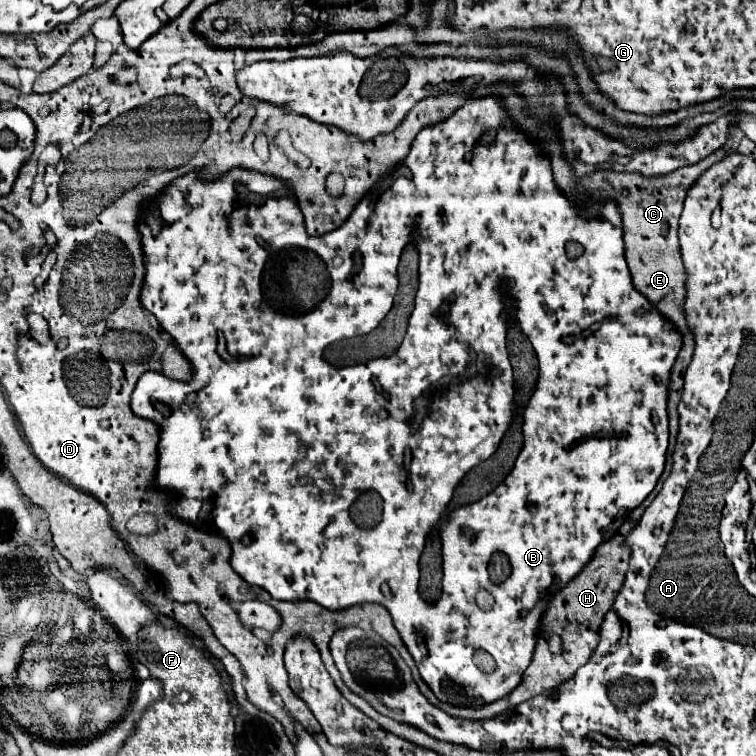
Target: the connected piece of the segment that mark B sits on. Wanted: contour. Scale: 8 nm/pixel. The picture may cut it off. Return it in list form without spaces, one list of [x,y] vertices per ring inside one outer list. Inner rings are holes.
[[[498,97],[468,99],[466,105],[460,107],[450,119],[438,125],[424,127],[414,139],[410,155],[396,165],[394,175],[384,177],[380,181],[380,187],[372,189],[356,205],[354,213],[348,217],[348,223],[344,223],[332,233],[326,233],[324,237],[314,239],[306,233],[304,217],[290,189],[284,181],[276,177],[246,169],[232,169],[228,175],[216,181],[204,181],[196,173],[188,173],[186,181],[190,183],[186,187],[186,207],[158,207],[158,211],[146,215],[144,223],[140,223],[146,263],[146,281],[140,299],[142,305],[160,321],[164,331],[174,337],[174,341],[194,367],[194,373],[188,383],[180,383],[156,371],[148,371],[138,379],[130,399],[130,409],[134,415],[150,419],[160,427],[156,485],[158,489],[178,495],[178,501],[172,507],[172,515],[190,525],[202,527],[202,521],[198,521],[202,519],[202,505],[206,501],[212,501],[212,515],[208,521],[214,529],[228,537],[232,545],[230,563],[234,571],[238,571],[240,577],[244,577],[250,585],[266,589],[274,599],[310,599],[330,611],[342,611],[346,607],[368,601],[384,605],[390,611],[394,627],[398,629],[406,649],[414,657],[422,679],[440,701],[476,709],[506,697],[520,683],[538,641],[540,617],[548,605],[548,599],[538,599],[538,595],[550,593],[550,583],[556,583],[556,577],[560,585],[566,585],[574,575],[578,575],[586,561],[590,561],[596,547],[610,539],[614,531],[622,525],[624,517],[634,507],[638,507],[646,499],[646,495],[652,493],[656,481],[664,471],[668,449],[666,395],[670,369],[676,361],[682,341],[680,333],[660,313],[656,313],[654,307],[650,307],[642,293],[638,293],[632,285],[632,277],[624,261],[622,219],[618,213],[618,205],[614,201],[606,201],[588,205],[584,209],[574,207],[574,203],[556,189],[550,159],[538,155],[538,145],[520,131],[516,131],[512,123],[508,123],[506,109]],[[568,243],[580,243],[584,247],[584,253],[580,257],[570,257],[566,251]],[[406,245],[414,245],[418,249],[420,287],[416,295],[416,307],[410,315],[408,333],[402,345],[390,357],[380,357],[358,365],[340,365],[338,353],[334,355],[336,341],[366,335],[370,329],[376,329],[386,317],[386,313],[392,309],[392,299],[399,285],[396,269],[402,249],[406,249]],[[506,297],[514,301],[516,309],[510,315],[520,325],[520,331],[530,339],[540,361],[538,385],[528,407],[524,409],[524,445],[506,481],[502,481],[492,493],[488,493],[480,501],[464,509],[448,511],[448,503],[460,479],[472,467],[494,455],[512,423],[516,389],[506,349],[510,321],[504,317]],[[370,491],[376,491],[380,499],[374,501],[376,495]],[[434,527],[440,527],[444,559],[434,559],[428,565],[422,551],[428,539],[428,531]],[[494,551],[504,551],[512,563],[512,573],[502,585],[494,585],[486,569]],[[480,587],[492,593],[492,609],[482,611],[476,605],[476,593]],[[478,649],[492,655],[496,663],[494,671],[486,673],[472,661],[472,655]]]

